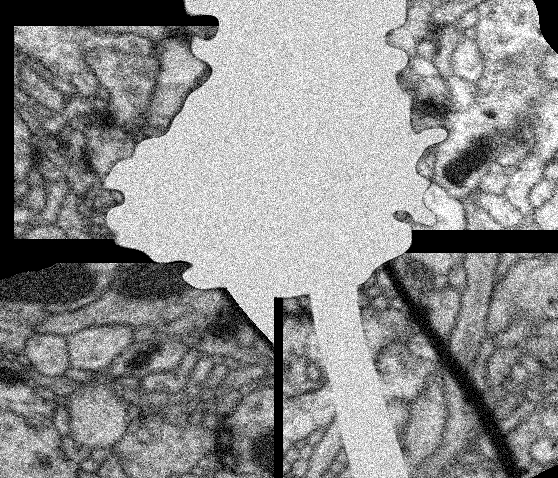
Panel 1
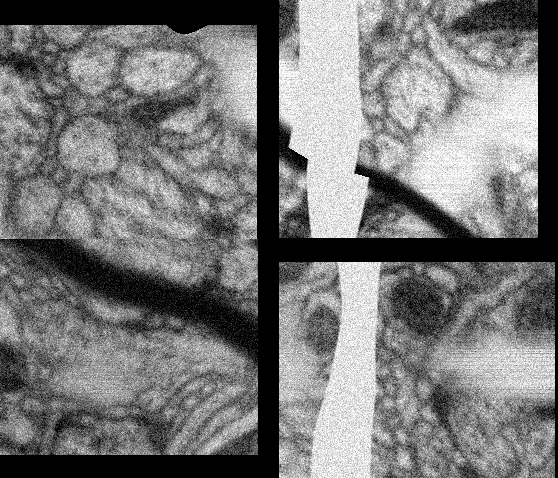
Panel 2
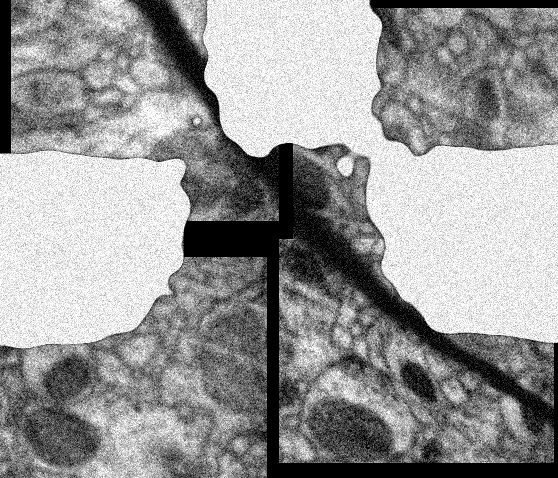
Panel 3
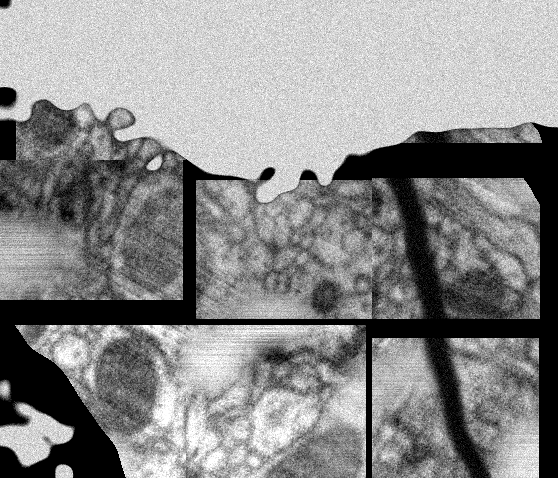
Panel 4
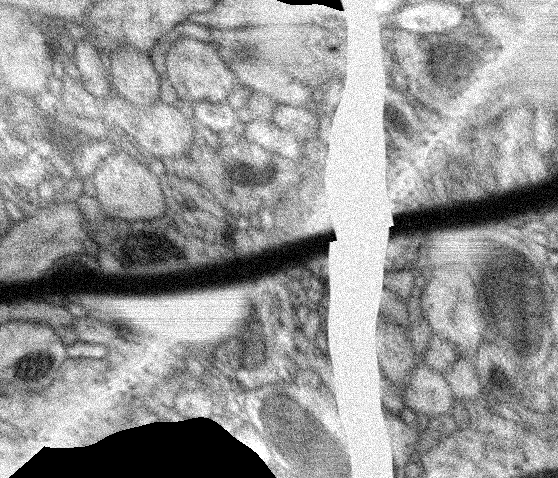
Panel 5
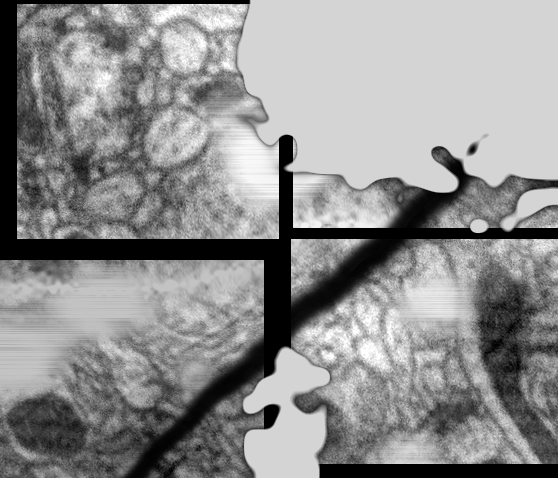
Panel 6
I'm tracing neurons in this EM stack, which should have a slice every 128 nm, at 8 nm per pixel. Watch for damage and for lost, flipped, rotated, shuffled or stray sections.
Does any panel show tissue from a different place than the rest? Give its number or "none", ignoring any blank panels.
none

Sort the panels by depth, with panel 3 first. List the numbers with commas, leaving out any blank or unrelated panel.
3, 5, 4, 6, 2, 1

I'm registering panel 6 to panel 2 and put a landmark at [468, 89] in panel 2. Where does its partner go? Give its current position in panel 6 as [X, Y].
[473, 265]

